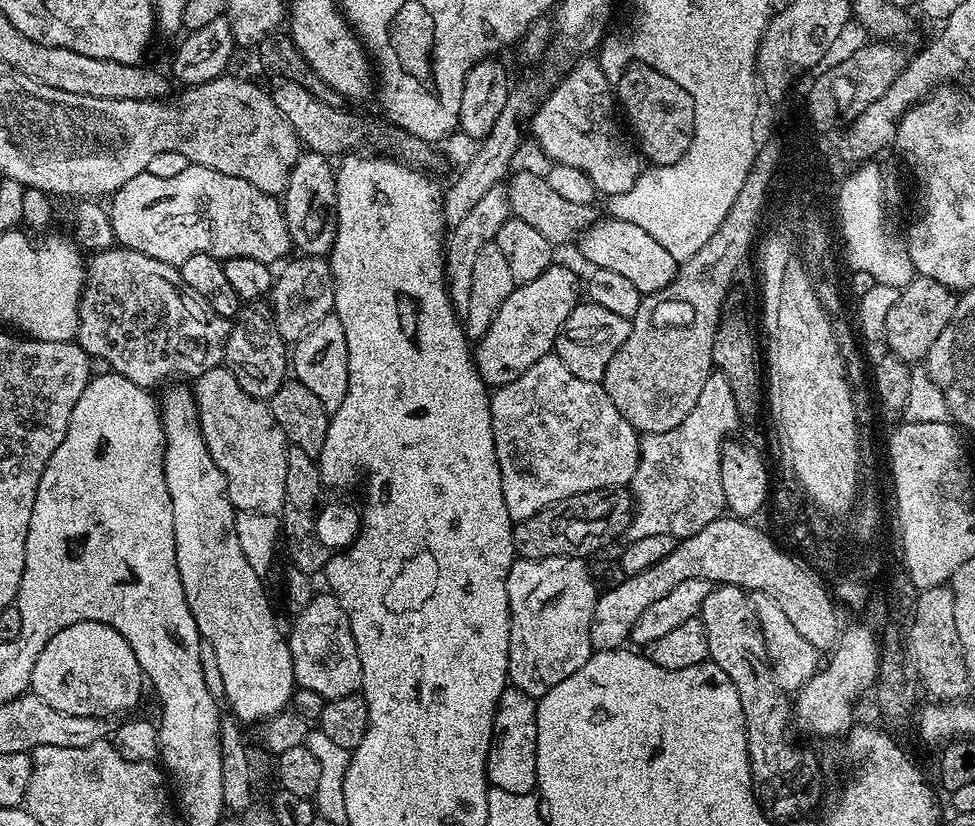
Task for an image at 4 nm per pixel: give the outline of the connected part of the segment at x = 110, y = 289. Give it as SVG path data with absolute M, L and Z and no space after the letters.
M119 246L93 251L87 257L78 318L80 325L74 337L75 343L80 344L89 357L110 362L113 372L149 390L155 389L155 384L171 381L173 377L195 378L206 370L221 367L233 325L229 317L212 309L210 302L206 302L198 290L190 290L190 286L186 286L177 265L158 262L158 258L150 258L150 254Z

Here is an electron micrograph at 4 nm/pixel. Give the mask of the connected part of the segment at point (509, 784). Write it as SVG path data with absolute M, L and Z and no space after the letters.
M511 686L505 687L503 694L498 698L496 717L492 727L492 741L488 747L488 782L491 787L506 790L510 794L530 794L537 791L537 703L537 697Z

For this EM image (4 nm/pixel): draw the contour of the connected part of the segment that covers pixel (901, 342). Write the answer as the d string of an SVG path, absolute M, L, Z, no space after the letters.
M917 275L905 288L900 289L898 302L894 302L890 315L886 317L883 343L888 344L887 351L905 362L923 361L930 346L938 342L938 334L942 334L950 318L954 318L957 299L957 293L953 289L934 282L934 278Z

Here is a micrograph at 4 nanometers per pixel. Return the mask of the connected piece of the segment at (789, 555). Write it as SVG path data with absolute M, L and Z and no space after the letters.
M731 514L719 516L714 522L710 522L710 526L702 526L702 530L698 530L698 534L683 537L677 543L676 548L670 550L670 554L666 554L666 558L662 558L662 562L654 562L654 566L650 566L650 570L642 570L642 574L624 576L621 584L614 585L609 592L601 591L596 597L594 618L590 622L590 642L593 649L597 652L605 652L611 648L627 645L634 630L634 622L638 622L638 618L642 618L643 612L652 603L658 602L658 598L670 594L670 590L674 590L674 586L678 586L690 578L710 580L713 585L733 584L749 593L766 594L770 598L774 598L774 602L778 602L778 606L782 606L782 610L786 610L786 618L790 618L790 623L798 629L798 634L802 634L802 638L806 638L806 642L810 642L810 646L814 646L818 650L835 649L842 631L842 623L840 624L840 616L836 613L838 604L829 585L827 588L820 581L822 576L817 569L801 562L791 551L781 547L765 529L764 532L760 528L755 528L747 519L737 518Z

